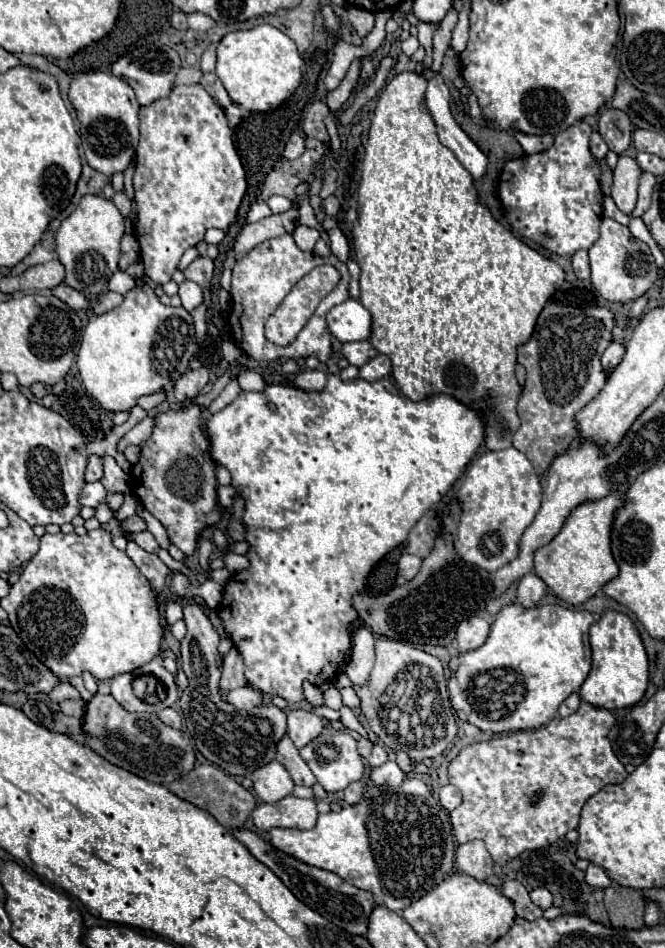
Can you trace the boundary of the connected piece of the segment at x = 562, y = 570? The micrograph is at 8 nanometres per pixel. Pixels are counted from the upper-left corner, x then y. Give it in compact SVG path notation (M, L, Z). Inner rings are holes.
M625 485L615 487L605 499L575 507L555 539L547 547L535 551L535 575L541 577L547 589L561 601L567 601L569 605L581 605L601 591L609 579L617 577L617 563L609 551L609 527L613 523L613 511L621 507L623 497Z

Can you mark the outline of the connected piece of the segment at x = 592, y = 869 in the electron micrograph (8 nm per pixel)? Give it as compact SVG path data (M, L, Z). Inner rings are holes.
M589 865L587 871L585 871L585 881L587 885L591 887L597 887L597 889L605 889L611 885L611 879L605 875L605 871L597 865Z

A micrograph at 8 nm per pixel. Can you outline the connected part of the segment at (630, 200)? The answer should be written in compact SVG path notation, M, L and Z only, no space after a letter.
M619 155L619 163L613 169L613 187L611 187L611 197L615 205L625 213L631 215L637 203L637 187L639 187L639 177L641 177L641 167L637 161L629 155Z

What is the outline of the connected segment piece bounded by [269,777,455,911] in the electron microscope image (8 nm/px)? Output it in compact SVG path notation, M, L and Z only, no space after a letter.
M407 777L397 787L371 787L365 791L365 799L357 805L347 805L339 813L321 813L313 829L271 829L269 837L277 849L313 867L333 871L343 881L373 893L375 901L391 911L405 909L435 889L453 871L455 859L455 837L451 831L449 811L441 807L425 781L417 777Z

